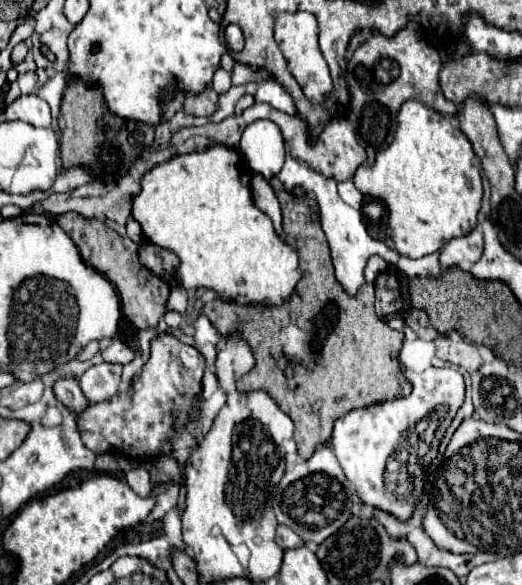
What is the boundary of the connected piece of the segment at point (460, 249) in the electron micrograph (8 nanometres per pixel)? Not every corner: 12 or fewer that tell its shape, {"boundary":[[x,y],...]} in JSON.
{"boundary":[[482,231],[448,241],[440,269],[470,267],[482,257]]}

